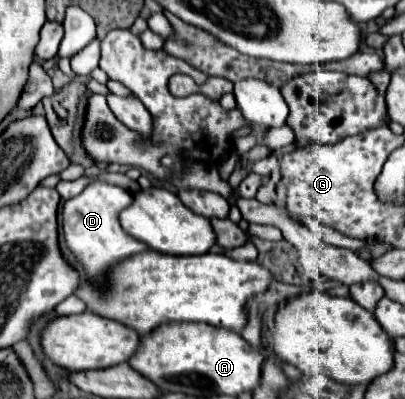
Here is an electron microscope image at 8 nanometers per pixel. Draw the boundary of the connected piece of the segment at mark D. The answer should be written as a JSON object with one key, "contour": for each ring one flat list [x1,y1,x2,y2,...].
{"contour":[[104,180,90,182,78,196,64,202,62,208,62,228,68,248,74,252,76,260,84,266,84,272,92,280,100,280,100,276,114,266,116,262,144,252,148,246,130,234,126,234,120,226,118,214,132,200,132,194,120,186,108,184]]}

